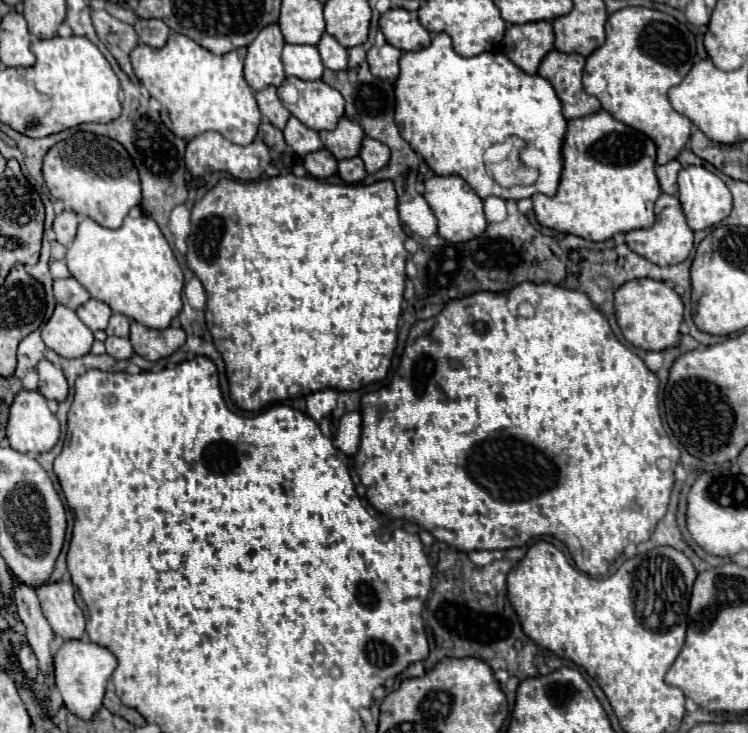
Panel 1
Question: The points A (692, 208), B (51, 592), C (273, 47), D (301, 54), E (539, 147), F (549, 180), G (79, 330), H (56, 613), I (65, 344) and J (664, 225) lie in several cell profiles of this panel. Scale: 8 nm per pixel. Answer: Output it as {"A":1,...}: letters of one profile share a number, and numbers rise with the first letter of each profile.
{"A":1,"B":2,"C":3,"D":4,"E":5,"F":5,"G":6,"H":2,"I":6,"J":7}

